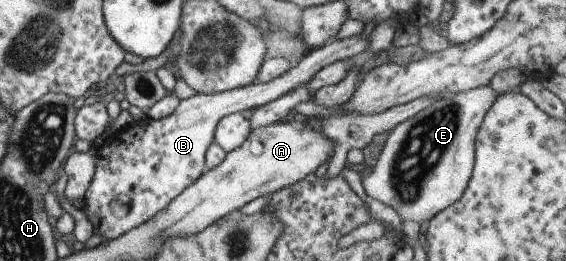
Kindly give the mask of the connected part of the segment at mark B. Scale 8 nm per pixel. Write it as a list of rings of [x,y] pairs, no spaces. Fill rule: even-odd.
[[[360,33],[360,35],[330,41],[320,49],[313,50],[312,53],[306,55],[296,65],[296,68],[274,79],[274,81],[270,81],[270,83],[254,83],[220,93],[195,94],[194,97],[182,100],[180,105],[176,107],[176,111],[164,119],[136,121],[122,129],[118,129],[116,133],[112,133],[99,146],[96,171],[94,171],[94,177],[92,177],[92,181],[88,185],[88,191],[83,197],[83,211],[88,221],[93,225],[93,233],[95,235],[102,235],[104,241],[112,241],[112,239],[118,239],[120,235],[140,227],[146,221],[154,219],[156,213],[164,211],[172,203],[172,199],[178,197],[187,187],[199,180],[200,176],[207,169],[205,153],[215,138],[215,129],[218,123],[220,123],[220,119],[235,113],[242,113],[246,110],[258,109],[258,107],[266,105],[269,101],[282,97],[284,93],[294,91],[296,85],[298,87],[304,85],[306,81],[310,81],[316,75],[317,71],[320,71],[320,68],[334,63],[334,61],[362,57],[371,44],[369,42],[370,37],[371,34],[366,36]]]

